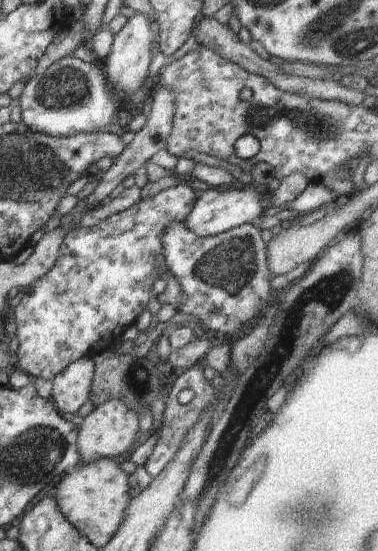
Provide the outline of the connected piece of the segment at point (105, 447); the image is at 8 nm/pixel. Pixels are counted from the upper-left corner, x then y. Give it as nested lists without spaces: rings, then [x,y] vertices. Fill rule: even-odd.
[[[118,396],[111,397],[83,418],[82,425],[79,426],[77,436],[78,466],[100,459],[124,459],[129,453],[128,448],[134,445],[134,438],[136,438],[138,430],[138,414],[123,402],[119,402]]]

